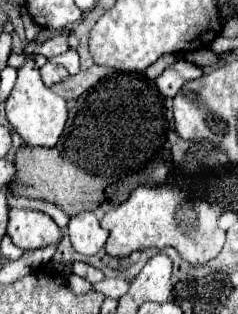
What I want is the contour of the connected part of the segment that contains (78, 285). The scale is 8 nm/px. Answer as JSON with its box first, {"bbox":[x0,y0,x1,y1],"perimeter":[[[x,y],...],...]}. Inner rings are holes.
{"bbox":[66,274,92,294],"perimeter":[[[70,274],[70,276],[66,278],[66,282],[68,282],[68,286],[70,286],[76,294],[82,294],[82,292],[90,292],[90,290],[92,290],[92,284],[86,282],[84,278],[80,278],[80,276],[76,274]]]}

